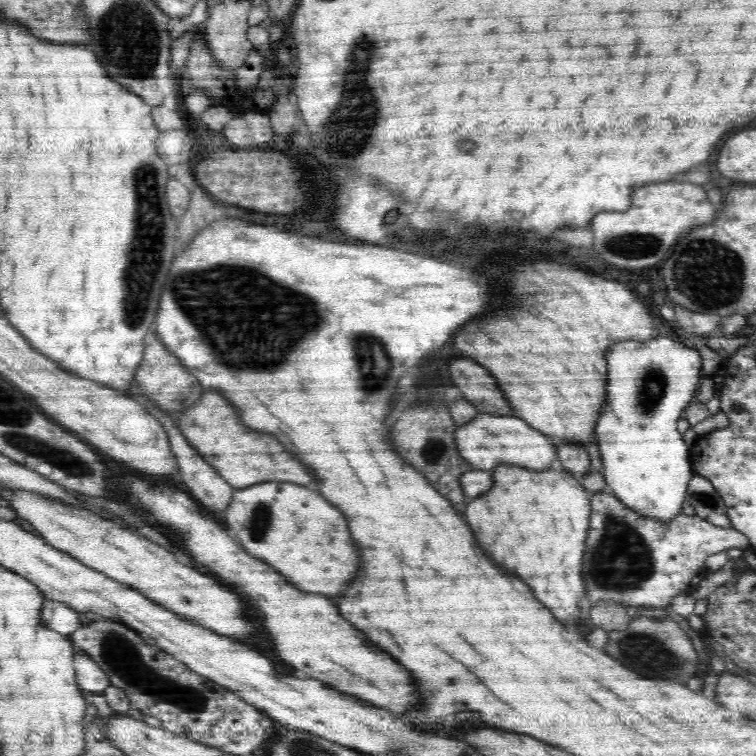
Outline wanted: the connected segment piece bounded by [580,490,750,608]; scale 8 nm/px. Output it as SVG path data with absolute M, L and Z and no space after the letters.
M602 490L590 497L591 514L586 534L586 550L582 556L583 588L592 602L614 601L625 607L664 608L671 605L675 596L680 593L691 595L696 592L698 584L710 572L704 567L708 556L718 554L729 548L746 549L750 542L746 536L736 532L734 528L721 528L706 522L700 515L688 516L679 512L667 521L656 519L650 515L642 515L622 503L613 492Z

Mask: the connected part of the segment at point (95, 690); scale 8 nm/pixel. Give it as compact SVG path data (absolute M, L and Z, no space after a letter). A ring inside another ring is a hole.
M78 653L73 659L77 685L81 690L93 694L102 694L105 688L111 686L108 675L96 664L96 662L94 662L94 660L92 660L92 657L88 655L80 655L80 653Z

